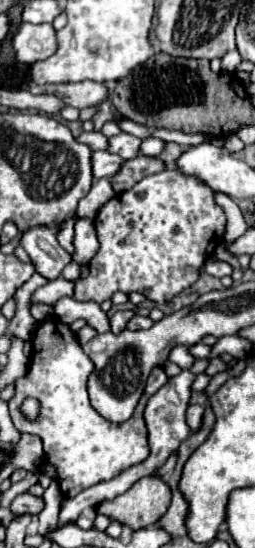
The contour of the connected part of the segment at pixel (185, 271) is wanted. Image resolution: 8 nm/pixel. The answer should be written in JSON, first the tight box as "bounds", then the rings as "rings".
{"bounds":[76,171,226,303],"rings":[[[160,171],[110,199],[96,215],[100,249],[90,261],[90,275],[76,281],[76,301],[102,303],[112,293],[142,293],[148,301],[168,303],[200,277],[202,263],[224,237],[226,215],[214,203],[214,191],[194,175]]]}

